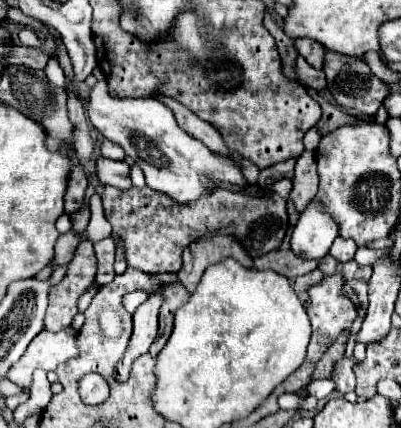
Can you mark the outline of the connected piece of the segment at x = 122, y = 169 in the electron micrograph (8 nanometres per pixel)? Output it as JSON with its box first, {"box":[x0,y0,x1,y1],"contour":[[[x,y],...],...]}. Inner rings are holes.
{"box":[97,159,131,189],"contour":[[[97,159],[97,177],[103,185],[113,185],[117,189],[131,189],[131,169],[125,161],[111,161],[111,159]]]}

